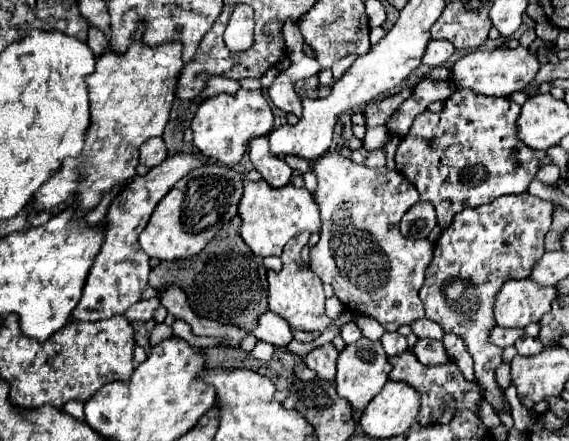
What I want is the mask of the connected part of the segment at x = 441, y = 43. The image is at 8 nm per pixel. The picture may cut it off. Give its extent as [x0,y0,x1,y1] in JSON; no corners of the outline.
[422,40,454,66]

